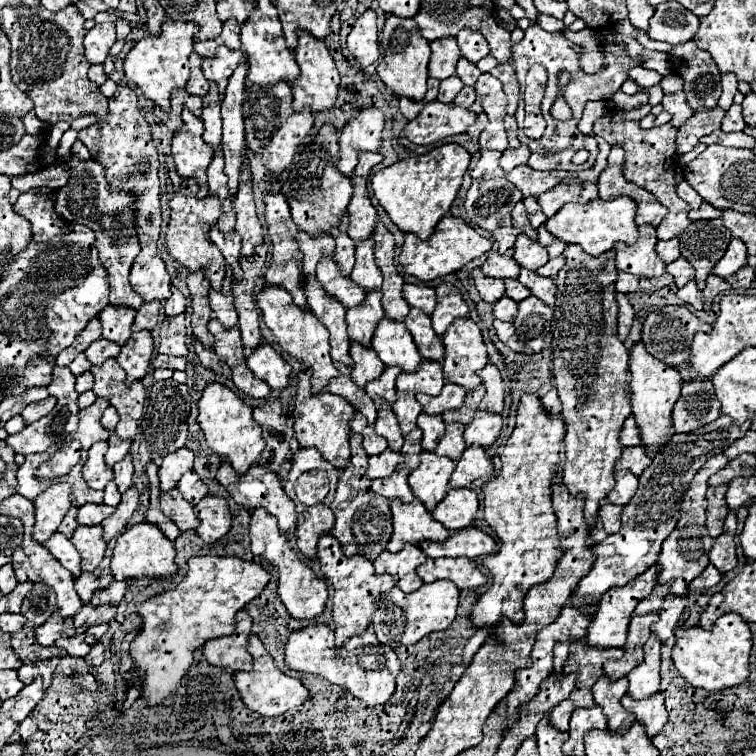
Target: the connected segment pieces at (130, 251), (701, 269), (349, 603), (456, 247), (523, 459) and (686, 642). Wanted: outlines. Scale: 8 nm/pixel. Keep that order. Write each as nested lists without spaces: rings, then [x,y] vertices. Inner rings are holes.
[[[71,156],[69,166],[71,166],[71,176],[67,184],[59,188],[55,198],[55,208],[69,222],[85,224],[95,232],[95,246],[99,250],[99,260],[109,272],[109,284],[111,284],[109,304],[139,308],[143,304],[143,298],[129,284],[131,264],[135,256],[141,252],[135,228],[135,196],[131,192],[113,190],[111,184],[107,182],[107,168],[93,158],[81,160],[77,156]]]
[[[721,218],[717,220],[697,220],[691,222],[681,238],[681,256],[691,262],[697,270],[697,286],[699,290],[705,288],[705,280],[711,274],[713,266],[723,258],[729,242],[731,232],[723,226]]]
[[[323,534],[323,538],[319,538],[317,550],[319,550],[317,558],[319,558],[321,574],[323,574],[323,578],[327,578],[329,586],[333,588],[335,644],[343,646],[349,638],[359,636],[369,628],[375,610],[385,600],[385,594],[395,586],[395,580],[389,574],[377,576],[373,572],[373,564],[365,558],[347,558],[343,554],[339,542],[335,542],[335,536],[331,536],[331,534]]]
[[[443,216],[437,224],[437,230],[427,240],[417,238],[415,234],[405,234],[405,244],[403,244],[403,250],[399,254],[399,262],[405,270],[405,274],[415,276],[423,282],[429,282],[429,280],[445,276],[445,274],[457,272],[459,268],[463,268],[473,258],[479,258],[479,256],[487,254],[491,250],[491,246],[493,246],[491,240],[487,240],[477,230],[467,226],[461,218]]]
[[[523,394],[519,408],[517,408],[517,424],[513,434],[509,436],[503,452],[501,452],[501,472],[495,480],[483,484],[483,518],[485,522],[495,530],[495,534],[501,538],[501,548],[487,556],[483,560],[483,566],[489,570],[493,576],[491,588],[477,600],[471,618],[475,626],[497,626],[501,618],[509,618],[513,622],[523,620],[523,598],[527,590],[535,584],[541,584],[551,578],[555,564],[559,560],[559,538],[557,538],[557,518],[551,506],[551,494],[553,494],[553,484],[555,484],[555,474],[559,474],[559,466],[563,464],[565,458],[565,438],[567,426],[561,414],[549,414],[541,400],[535,394]]]
[[[725,614],[709,630],[689,628],[673,648],[673,662],[679,674],[693,688],[707,692],[721,692],[731,686],[739,686],[749,676],[749,654],[751,654],[751,630],[739,614]]]

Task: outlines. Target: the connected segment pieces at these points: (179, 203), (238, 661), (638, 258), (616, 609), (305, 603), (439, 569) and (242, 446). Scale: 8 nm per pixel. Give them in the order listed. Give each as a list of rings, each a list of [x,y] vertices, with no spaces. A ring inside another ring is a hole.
[[[185,180],[181,184],[179,194],[169,202],[171,220],[169,220],[169,226],[167,226],[167,250],[189,272],[201,270],[211,280],[211,286],[217,292],[221,292],[221,284],[223,284],[223,276],[225,276],[225,258],[223,258],[221,250],[209,238],[211,226],[215,226],[219,216],[221,216],[221,206],[219,206],[219,200],[215,196],[207,196],[207,198],[201,200],[201,198],[189,194],[189,192],[197,192],[195,180]]]
[[[239,610],[235,634],[209,640],[203,646],[203,654],[205,654],[207,662],[221,666],[221,668],[227,668],[231,672],[251,670],[253,660],[247,652],[247,640],[249,640],[249,634],[251,634],[251,624],[253,624],[253,620],[247,614],[247,610]]]
[[[639,226],[639,240],[631,246],[617,244],[615,246],[615,264],[619,270],[653,278],[665,272],[665,262],[655,252],[657,234],[653,226]]]
[[[651,566],[649,570],[645,570],[645,574],[639,574],[637,578],[633,578],[629,584],[621,586],[621,588],[611,588],[607,590],[607,594],[603,594],[603,598],[599,600],[599,610],[595,614],[595,618],[591,620],[589,628],[587,628],[587,636],[585,636],[585,644],[587,646],[595,646],[595,648],[621,648],[625,644],[627,638],[627,626],[631,620],[631,614],[635,610],[635,606],[651,594],[653,586],[655,586],[655,574],[659,572],[659,566]]]
[[[255,508],[251,512],[251,526],[249,526],[249,536],[251,536],[251,552],[255,556],[261,556],[267,560],[271,566],[277,568],[279,572],[279,598],[285,604],[287,612],[295,620],[315,620],[323,610],[327,602],[327,586],[321,578],[317,578],[293,552],[289,546],[287,538],[279,532],[277,528],[277,518],[271,516],[263,508]]]
[[[427,558],[423,566],[417,568],[417,574],[423,582],[451,580],[459,590],[477,590],[487,582],[485,574],[467,558]]]
[[[209,384],[203,390],[199,400],[199,416],[197,422],[205,434],[207,446],[225,462],[231,462],[237,474],[245,474],[251,466],[259,462],[261,452],[265,450],[265,440],[261,436],[261,426],[253,420],[251,408],[227,386],[223,384]]]

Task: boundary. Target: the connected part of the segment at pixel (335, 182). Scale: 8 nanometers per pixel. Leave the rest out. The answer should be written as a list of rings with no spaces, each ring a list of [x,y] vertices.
[[[323,124],[313,142],[305,144],[305,148],[297,154],[297,162],[301,164],[291,164],[291,172],[287,182],[283,184],[281,192],[285,194],[293,222],[299,226],[299,230],[311,234],[311,236],[321,236],[327,234],[331,228],[339,226],[339,220],[347,212],[353,186],[351,178],[343,176],[337,170],[337,160],[339,160],[339,136],[337,130],[331,124]]]

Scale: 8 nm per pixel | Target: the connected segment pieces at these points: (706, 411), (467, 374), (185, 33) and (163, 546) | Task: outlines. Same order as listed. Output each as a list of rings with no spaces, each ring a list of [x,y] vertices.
[[[709,378],[683,384],[681,396],[673,410],[675,432],[693,432],[719,418],[719,400],[715,398]]]
[[[459,318],[443,334],[443,344],[445,382],[463,386],[465,390],[475,390],[481,384],[477,370],[489,362],[479,326],[471,318]]]
[[[163,22],[163,30],[159,36],[145,36],[139,40],[127,54],[123,70],[129,80],[133,80],[145,94],[145,98],[153,100],[165,112],[169,110],[171,92],[175,88],[183,88],[189,78],[189,54],[193,52],[193,36],[197,26],[193,22]]]
[[[139,522],[139,524],[133,524],[127,532],[123,532],[117,538],[117,544],[111,556],[111,572],[115,580],[141,578],[141,576],[169,578],[177,572],[177,564],[173,562],[173,558],[175,558],[175,546],[169,538],[165,538],[161,528],[151,522]]]

